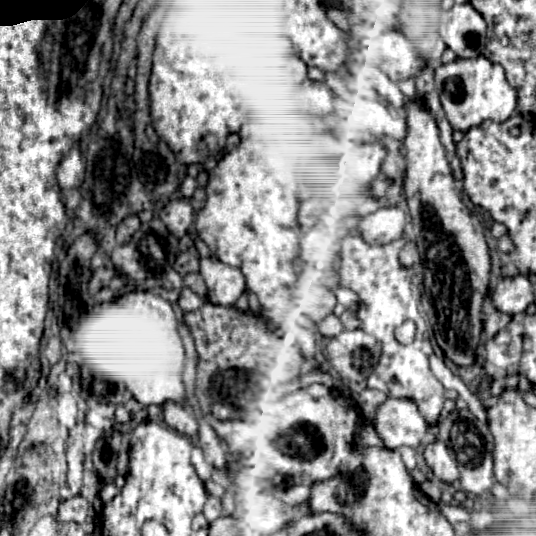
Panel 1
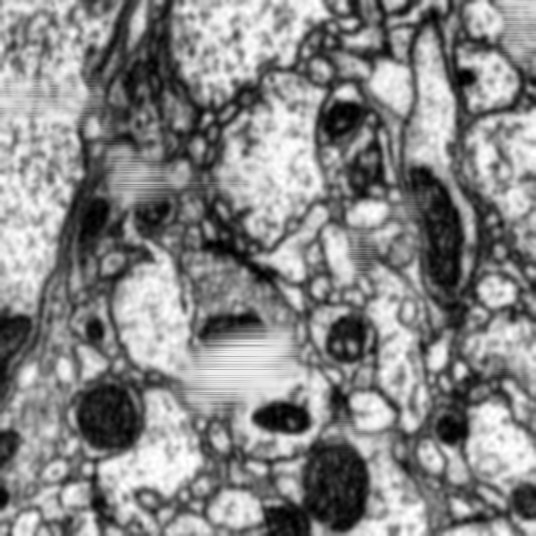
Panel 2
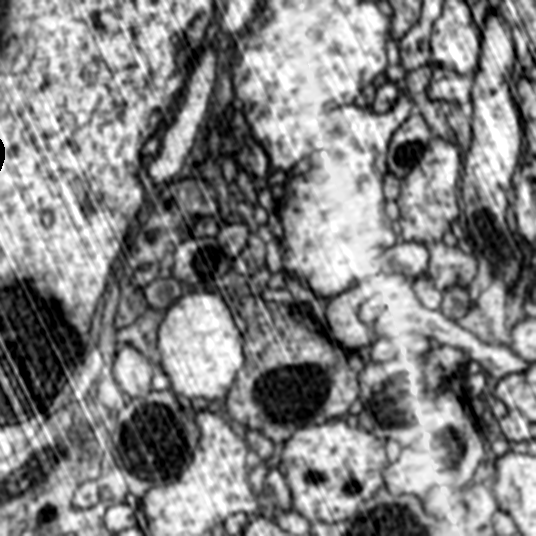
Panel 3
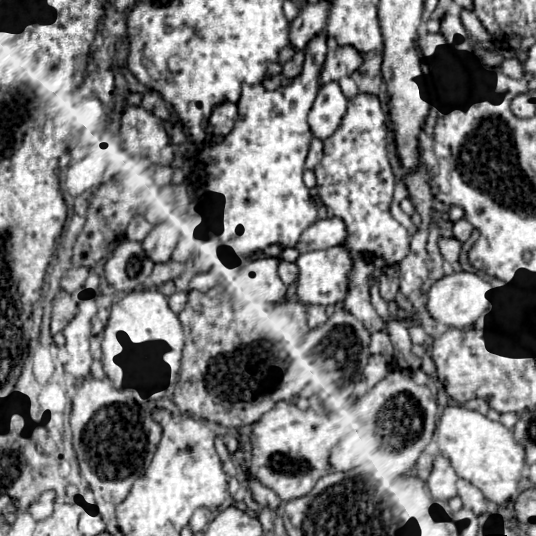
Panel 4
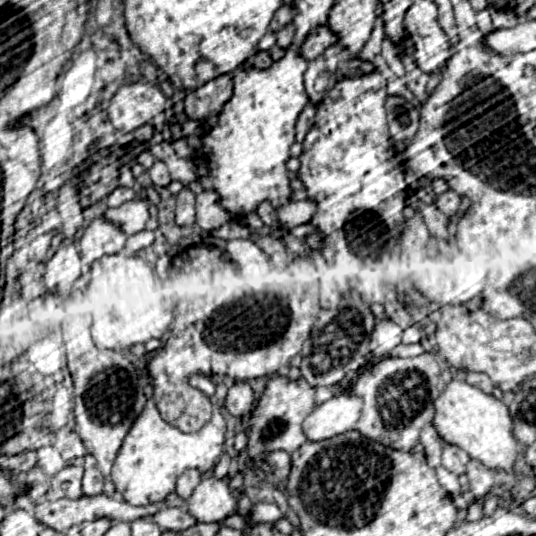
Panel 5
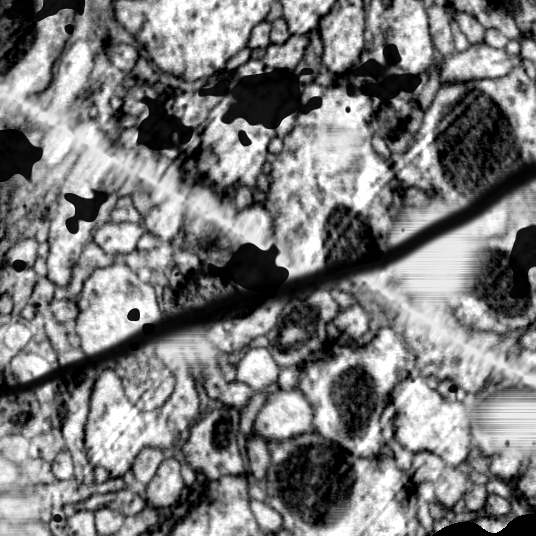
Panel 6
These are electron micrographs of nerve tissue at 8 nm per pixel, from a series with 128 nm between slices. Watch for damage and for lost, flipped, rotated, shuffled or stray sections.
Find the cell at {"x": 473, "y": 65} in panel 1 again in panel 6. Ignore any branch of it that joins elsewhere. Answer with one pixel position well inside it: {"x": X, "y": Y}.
{"x": 405, "y": 23}

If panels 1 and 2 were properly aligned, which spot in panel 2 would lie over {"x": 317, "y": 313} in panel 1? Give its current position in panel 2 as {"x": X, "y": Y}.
{"x": 317, "y": 288}

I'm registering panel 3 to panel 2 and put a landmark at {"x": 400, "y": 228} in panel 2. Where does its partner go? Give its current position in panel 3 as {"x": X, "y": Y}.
{"x": 456, "y": 270}

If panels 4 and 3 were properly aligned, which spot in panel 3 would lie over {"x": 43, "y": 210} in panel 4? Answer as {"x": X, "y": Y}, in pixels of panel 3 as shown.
{"x": 113, "y": 205}

